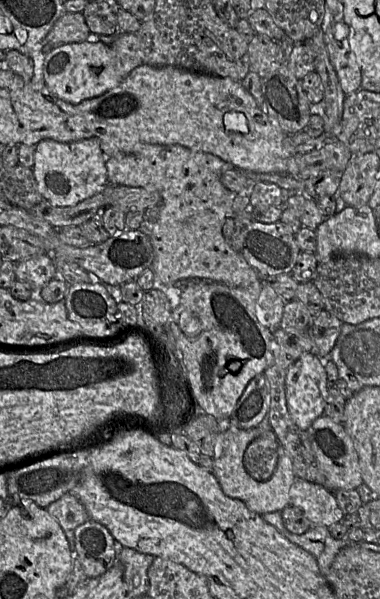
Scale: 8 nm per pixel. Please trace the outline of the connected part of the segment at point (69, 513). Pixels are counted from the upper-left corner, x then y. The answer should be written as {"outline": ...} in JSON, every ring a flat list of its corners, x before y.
{"outline":[[66,493,58,500,52,502,46,510,60,524,68,540,72,558,77,559,74,541,75,529,90,519,84,505,75,495]]}

